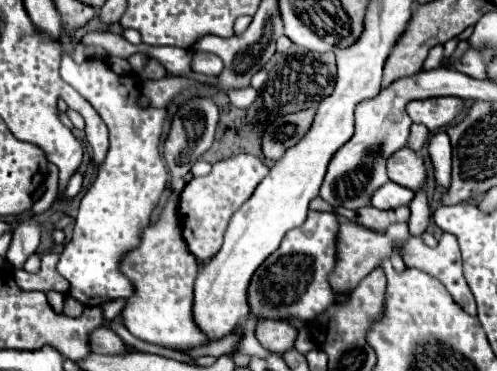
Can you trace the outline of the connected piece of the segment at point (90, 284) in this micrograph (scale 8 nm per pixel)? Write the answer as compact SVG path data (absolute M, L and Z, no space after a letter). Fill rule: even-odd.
M63 56L60 64L60 75L64 81L70 84L102 117L110 131L110 149L106 153L106 159L100 163L98 177L94 185L88 189L88 193L80 201L80 211L76 217L76 227L72 241L64 247L60 261L58 261L58 273L68 279L70 289L68 295L80 301L86 307L98 307L112 299L126 299L132 295L130 281L120 273L120 259L140 243L140 231L144 225L150 223L150 213L158 205L158 199L166 187L166 165L162 157L158 155L158 143L162 133L162 123L166 117L164 109L140 109L138 97L140 97L140 81L134 79L134 75L116 75L106 61L90 59L82 65L69 63L69 57Z

